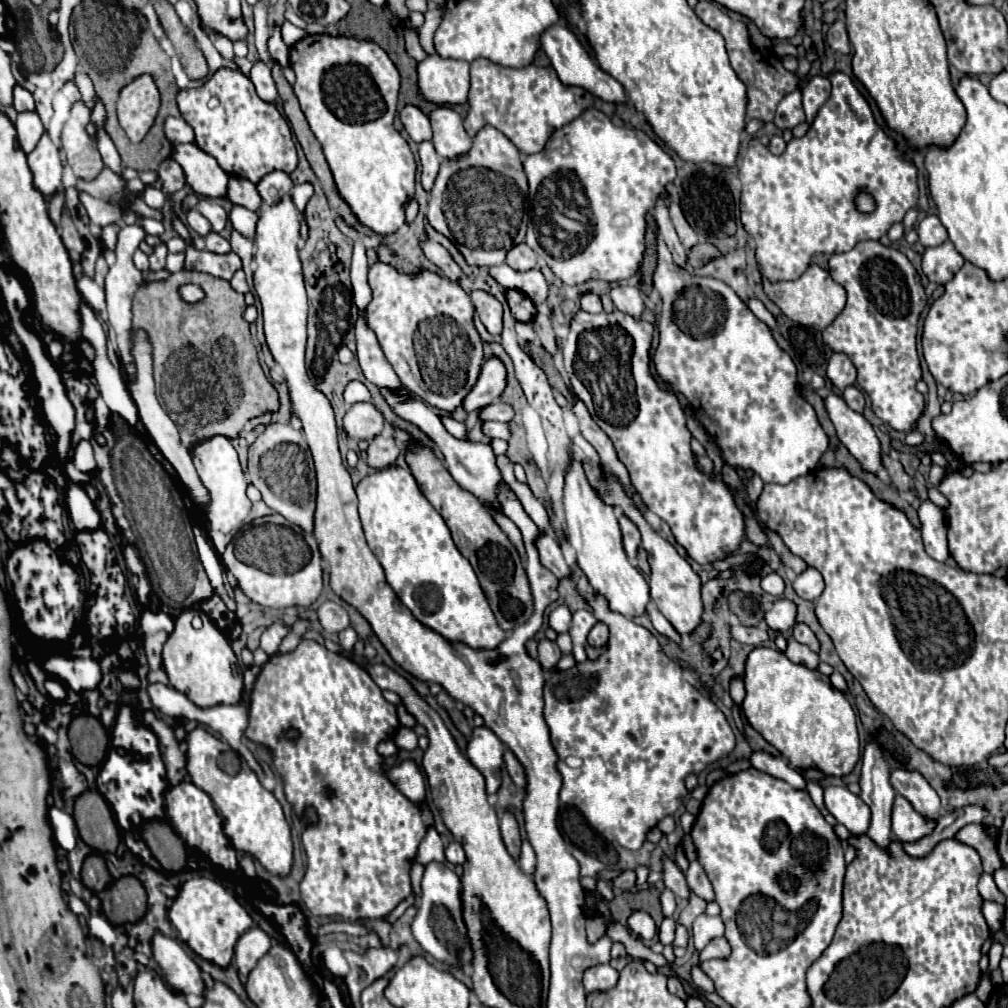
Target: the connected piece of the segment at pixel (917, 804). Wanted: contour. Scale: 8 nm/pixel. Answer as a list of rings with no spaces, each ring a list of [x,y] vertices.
[[[899,766],[891,774],[891,784],[897,794],[905,796],[913,804],[917,812],[921,812],[927,818],[939,818],[941,814],[939,796],[923,778],[921,772],[911,770],[907,766]]]

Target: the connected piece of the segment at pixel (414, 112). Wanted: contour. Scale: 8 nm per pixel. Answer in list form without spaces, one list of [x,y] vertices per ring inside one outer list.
[[[405,106],[403,112],[401,112],[401,122],[409,134],[409,138],[413,142],[425,142],[425,140],[431,140],[431,124],[429,124],[429,118],[417,108],[417,106]]]

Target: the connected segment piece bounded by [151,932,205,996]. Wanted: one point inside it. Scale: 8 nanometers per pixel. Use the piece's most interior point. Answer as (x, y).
(182, 974)

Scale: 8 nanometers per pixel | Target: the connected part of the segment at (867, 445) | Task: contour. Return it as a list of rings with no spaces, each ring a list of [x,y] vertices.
[[[829,394],[825,408],[835,426],[837,440],[851,452],[865,472],[879,474],[883,470],[881,444],[867,418],[851,410],[839,394]]]

